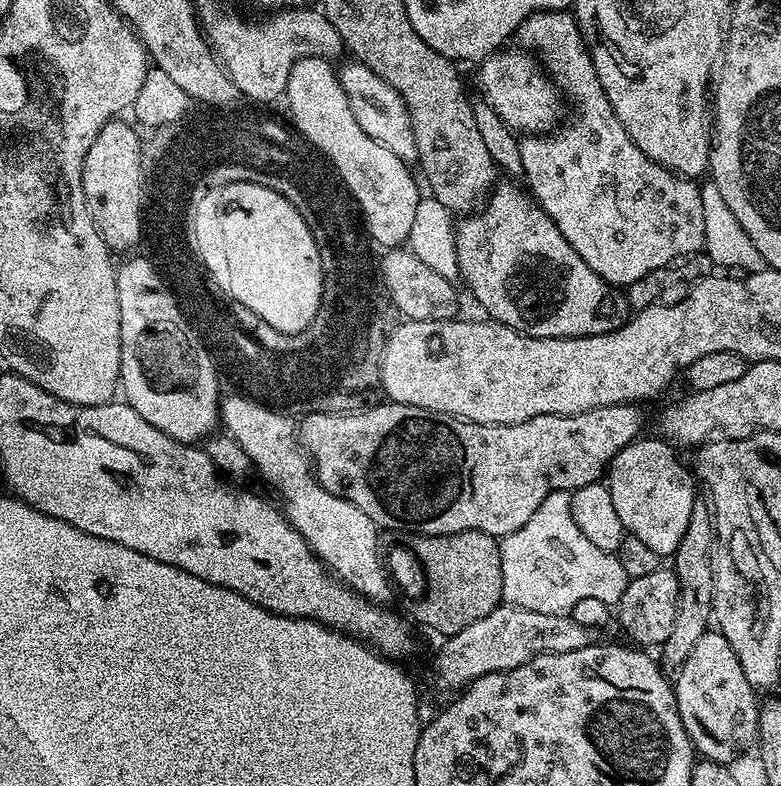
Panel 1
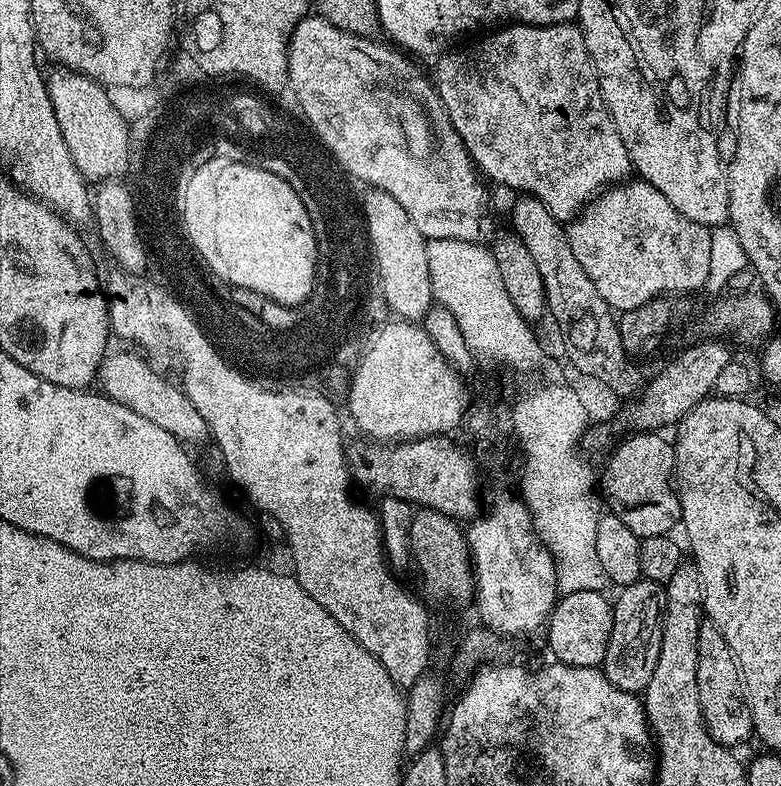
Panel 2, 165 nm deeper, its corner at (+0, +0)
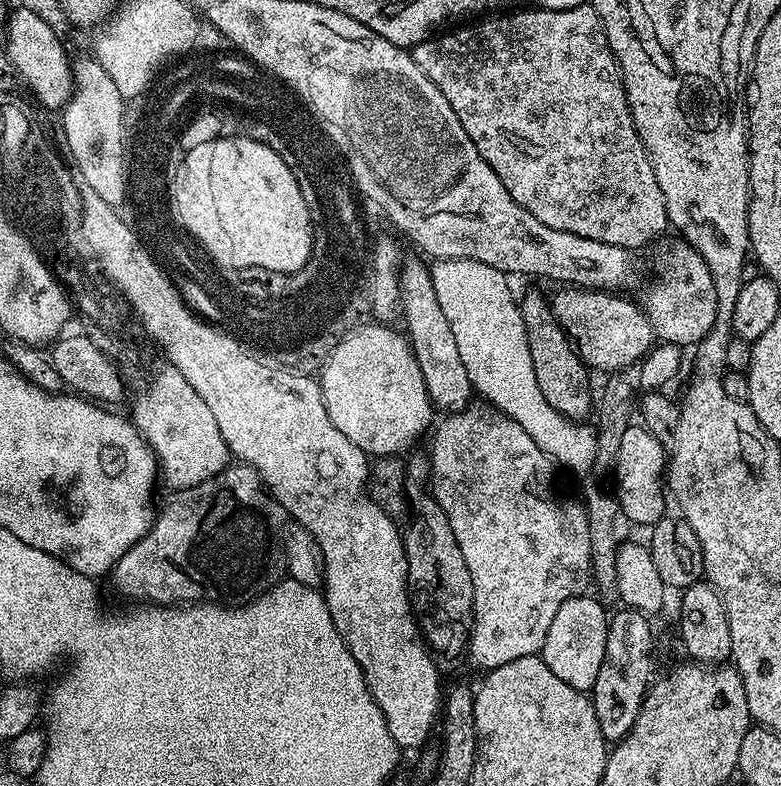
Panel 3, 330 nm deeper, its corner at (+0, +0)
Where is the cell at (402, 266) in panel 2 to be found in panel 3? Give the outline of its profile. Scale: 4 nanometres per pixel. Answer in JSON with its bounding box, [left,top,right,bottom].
[400,259,474,413]

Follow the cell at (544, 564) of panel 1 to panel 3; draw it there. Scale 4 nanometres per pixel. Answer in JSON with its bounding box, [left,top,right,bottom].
[430,260,596,473]

